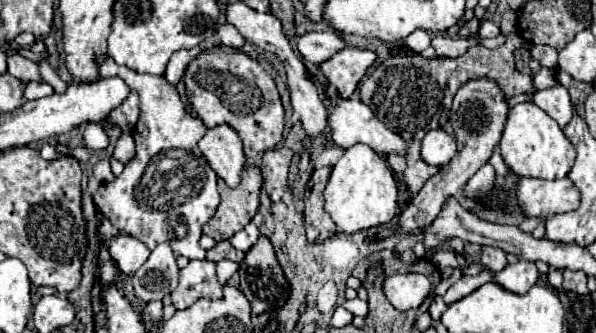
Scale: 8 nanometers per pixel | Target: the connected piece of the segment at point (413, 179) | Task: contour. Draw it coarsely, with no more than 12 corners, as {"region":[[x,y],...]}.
{"region":[[409,142],[407,188],[417,194],[437,174],[419,152],[421,142]]}

